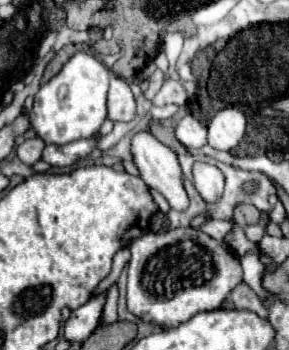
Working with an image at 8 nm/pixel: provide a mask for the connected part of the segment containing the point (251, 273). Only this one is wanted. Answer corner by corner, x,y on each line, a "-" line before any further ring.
250,252
250,254
242,256
240,262
242,262
242,268
244,268
244,282
246,282
260,298
264,298
268,292
262,290
262,280
260,280
262,264
260,264
256,252

